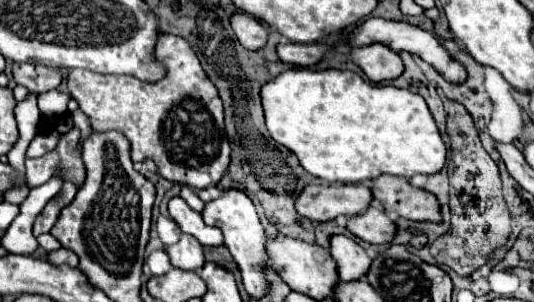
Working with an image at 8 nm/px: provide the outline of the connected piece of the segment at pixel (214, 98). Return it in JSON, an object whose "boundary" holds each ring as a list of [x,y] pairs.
{"boundary":[[[160,34],[156,44],[156,58],[168,66],[166,78],[156,84],[140,82],[138,78],[132,76],[100,76],[88,70],[70,70],[68,92],[78,102],[80,110],[90,118],[92,130],[98,132],[118,130],[132,142],[134,163],[144,162],[146,158],[150,158],[158,166],[162,178],[186,184],[192,190],[202,190],[212,184],[218,186],[218,182],[222,180],[230,166],[230,144],[224,134],[224,110],[218,90],[202,70],[200,60],[196,58],[194,50],[188,46],[184,38]]]}

